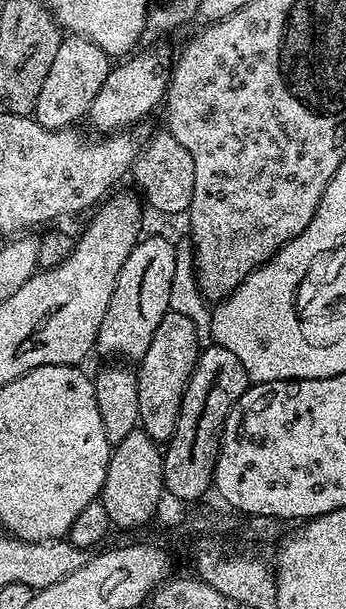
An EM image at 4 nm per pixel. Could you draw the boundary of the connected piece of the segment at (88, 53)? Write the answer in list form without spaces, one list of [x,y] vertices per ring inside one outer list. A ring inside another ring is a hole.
[[[63,37],[56,48],[56,56],[52,56],[52,68],[48,68],[48,77],[44,88],[40,88],[32,117],[44,128],[56,130],[73,127],[81,118],[83,121],[90,113],[92,100],[96,100],[96,92],[100,92],[100,84],[108,80],[111,65],[111,55],[92,44],[90,38]]]

